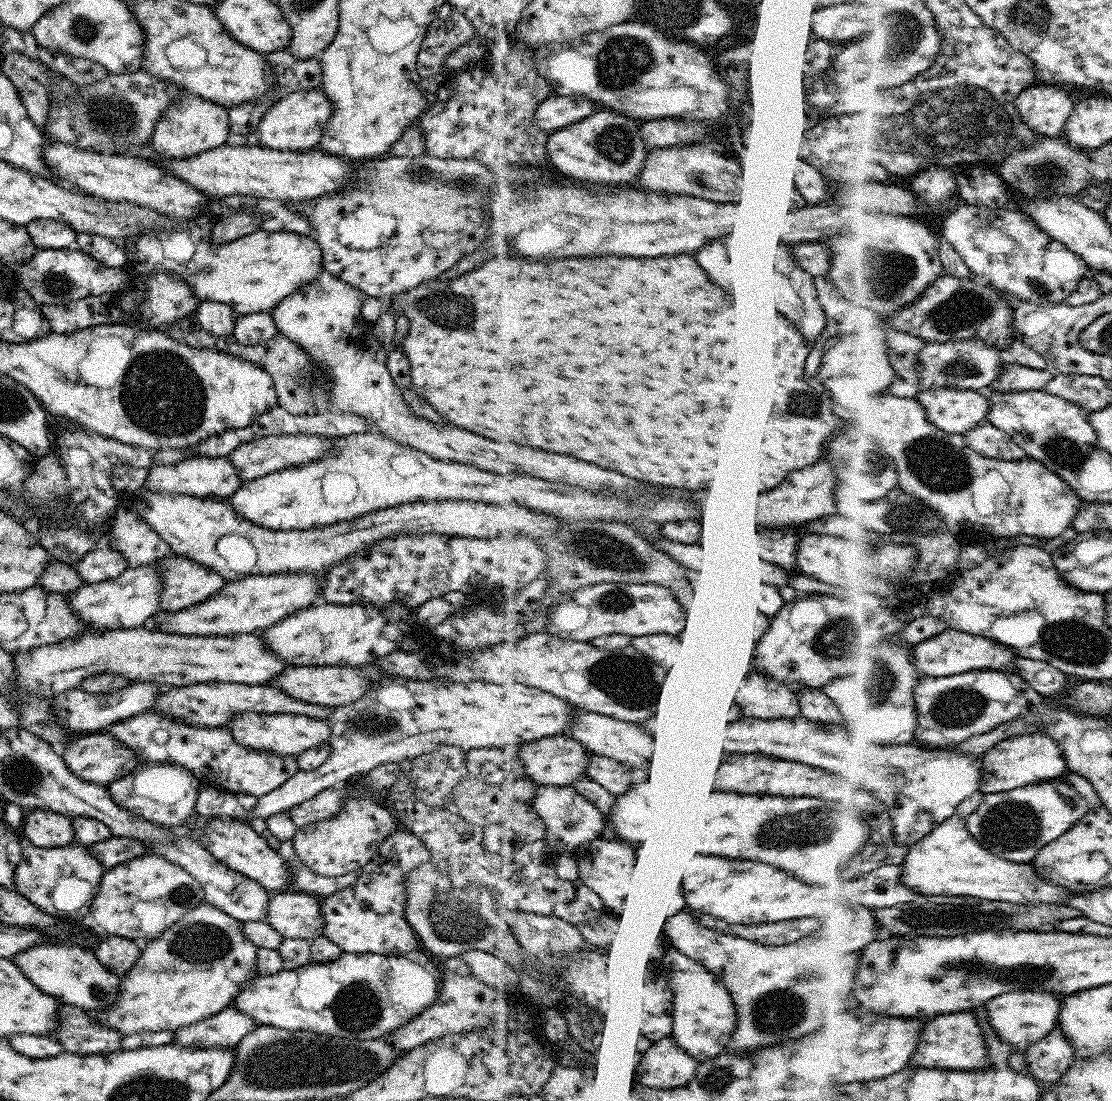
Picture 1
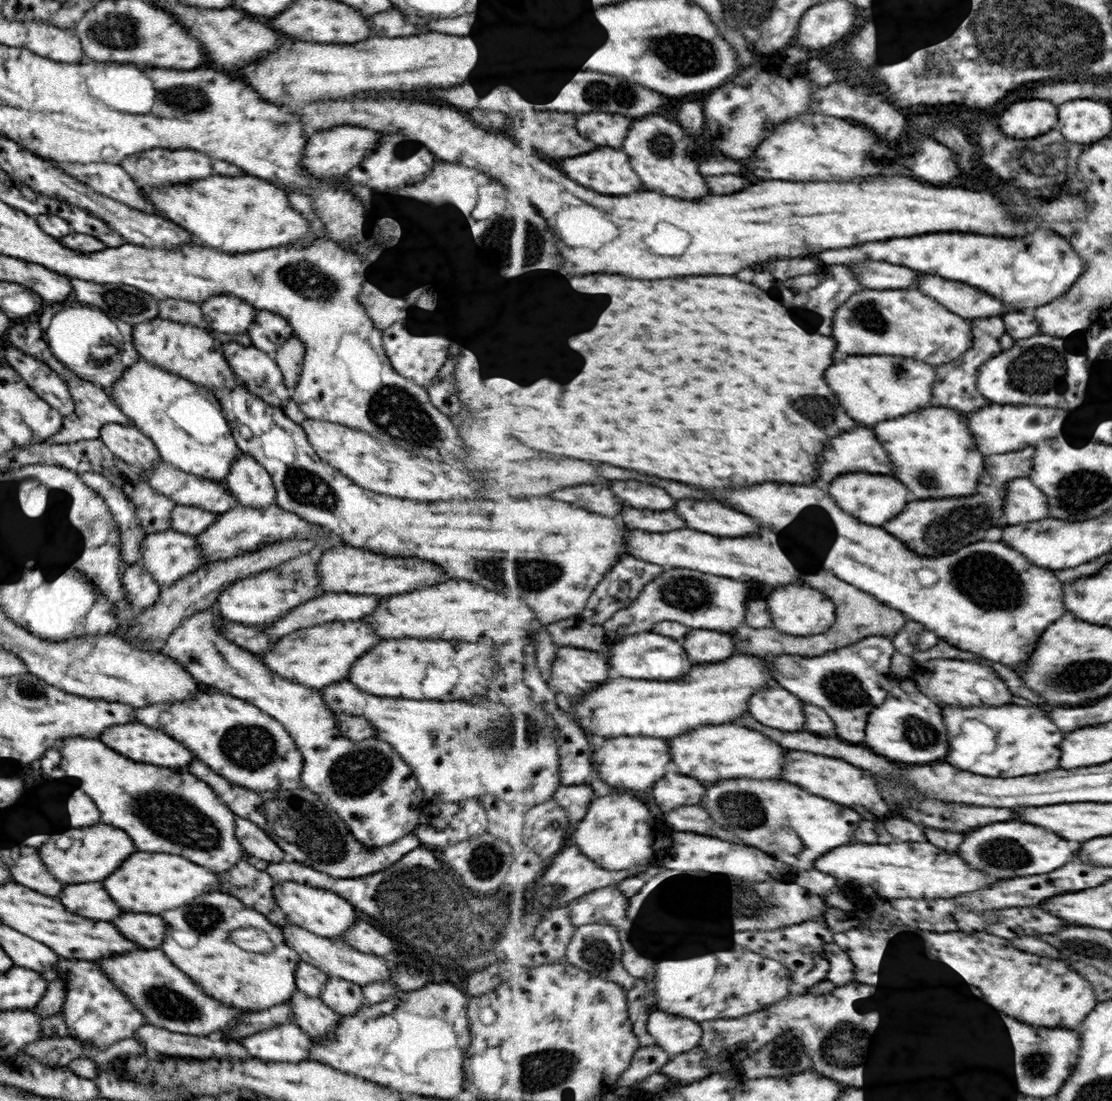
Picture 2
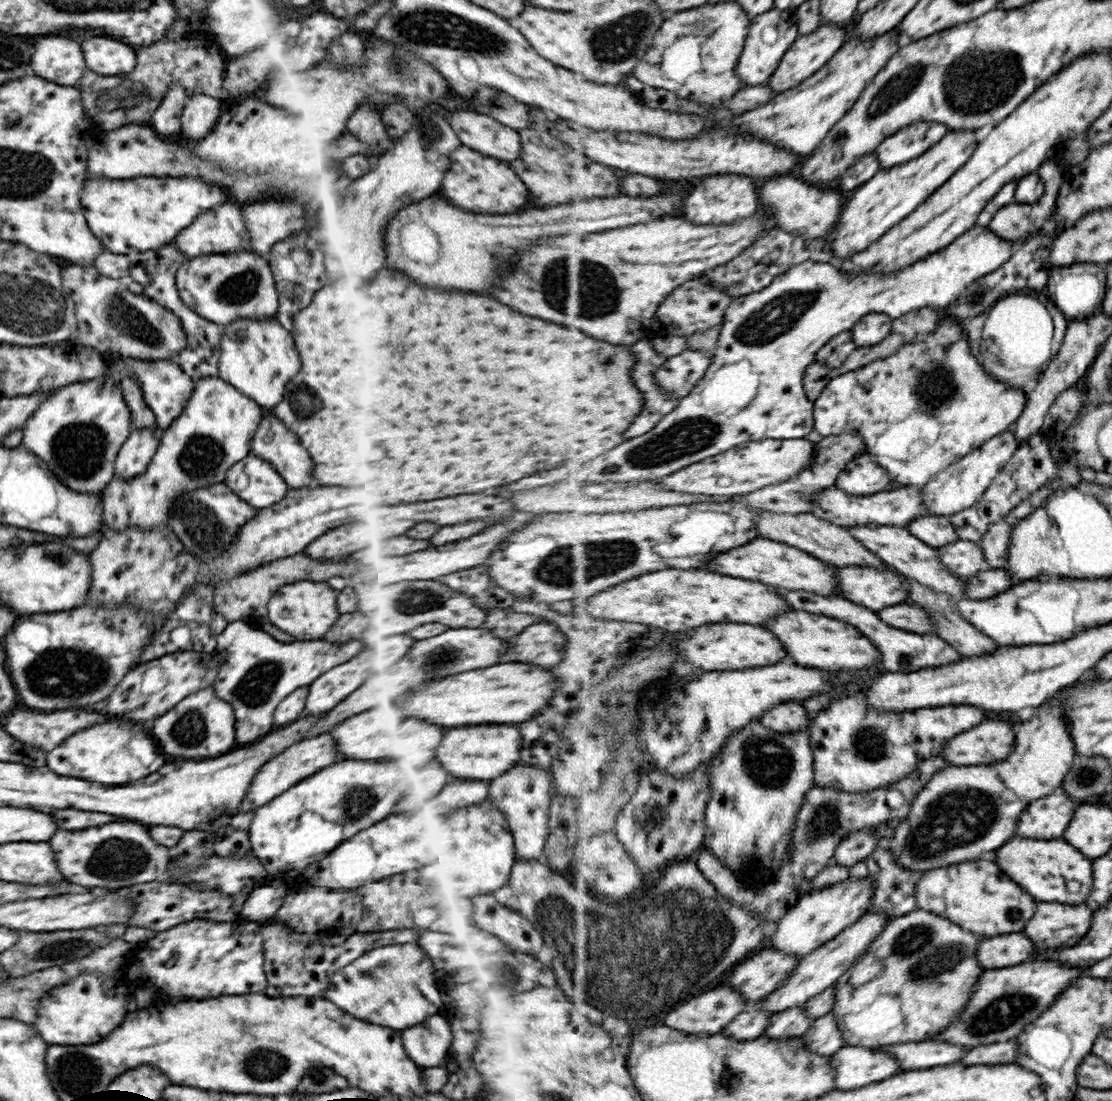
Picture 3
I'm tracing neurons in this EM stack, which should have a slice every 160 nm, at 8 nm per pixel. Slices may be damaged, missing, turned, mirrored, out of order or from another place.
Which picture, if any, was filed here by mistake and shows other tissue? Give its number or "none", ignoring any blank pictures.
none

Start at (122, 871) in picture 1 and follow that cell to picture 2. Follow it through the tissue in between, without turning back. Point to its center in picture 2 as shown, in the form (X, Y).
(151, 881)

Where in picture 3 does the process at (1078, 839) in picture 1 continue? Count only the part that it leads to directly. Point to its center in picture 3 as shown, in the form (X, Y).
(25, 862)

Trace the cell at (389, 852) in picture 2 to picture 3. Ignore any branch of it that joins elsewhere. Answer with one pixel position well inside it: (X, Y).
(824, 819)

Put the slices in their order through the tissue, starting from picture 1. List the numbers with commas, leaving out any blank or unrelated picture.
1, 3, 2

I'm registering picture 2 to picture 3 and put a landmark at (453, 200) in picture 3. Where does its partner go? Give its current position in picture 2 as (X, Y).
(632, 195)

